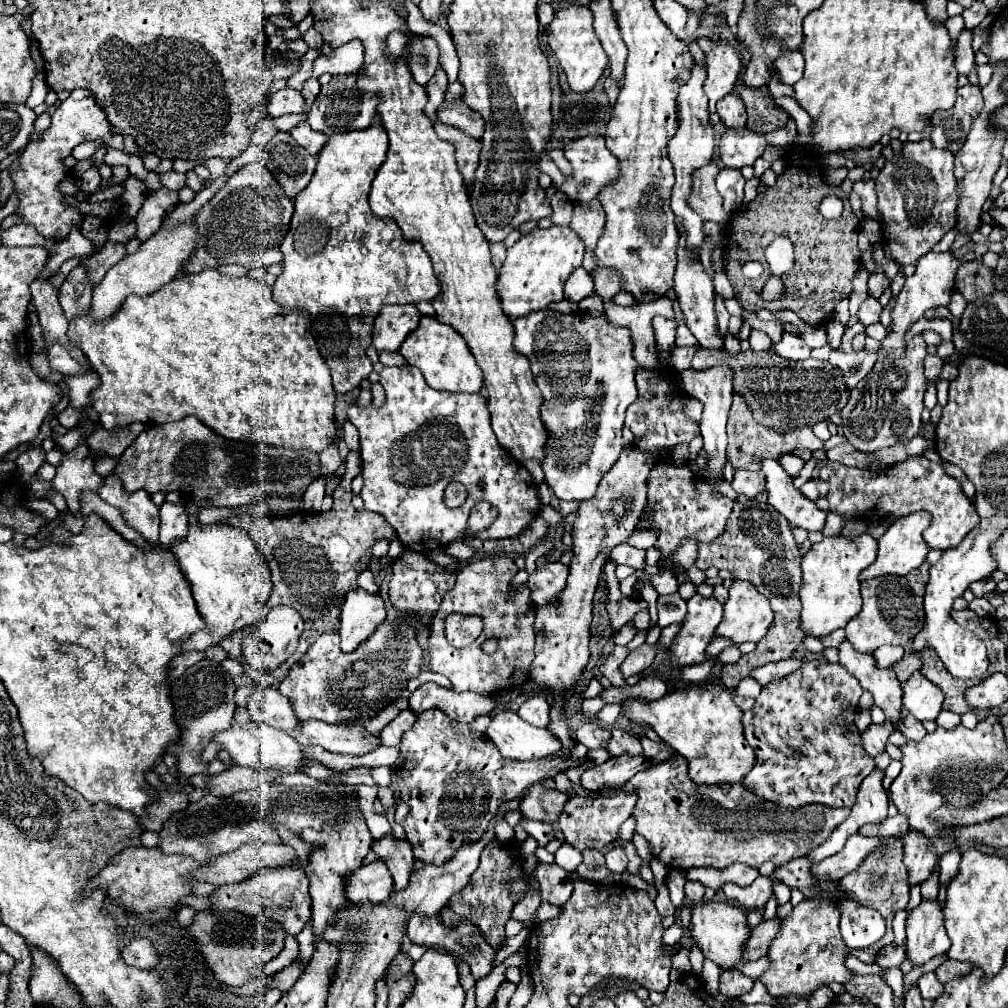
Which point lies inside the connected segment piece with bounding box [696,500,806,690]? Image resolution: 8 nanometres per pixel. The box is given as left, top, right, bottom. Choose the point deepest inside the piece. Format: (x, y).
(757, 545)

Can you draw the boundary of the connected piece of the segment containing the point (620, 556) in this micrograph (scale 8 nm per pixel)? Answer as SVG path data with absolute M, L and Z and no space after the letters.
M628 544L616 546L616 548L610 552L610 558L612 558L616 564L626 564L626 566L632 566L632 568L636 568L636 570L644 570L644 568L646 568L646 550L634 548L634 546L628 546Z

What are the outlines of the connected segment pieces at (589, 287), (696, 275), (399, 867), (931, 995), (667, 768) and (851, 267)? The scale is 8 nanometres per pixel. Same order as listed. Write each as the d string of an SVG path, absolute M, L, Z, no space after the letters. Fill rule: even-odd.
M578 268L574 270L574 274L568 278L566 288L564 288L564 296L572 302L580 302L582 298L590 296L594 292L594 282L590 278L590 272L586 268Z
M676 218L676 224L678 224L678 230L680 230L680 246L678 246L678 268L676 268L676 276L674 276L674 292L678 296L680 310L682 310L684 318L686 318L686 324L688 324L690 332L696 336L700 346L708 348L708 350L720 350L722 348L722 338L718 334L716 314L714 314L714 284L708 278L708 274L704 272L702 264L692 262L690 254L686 252L680 218Z
M386 834L380 842L374 842L372 850L388 864L388 870L394 878L394 892L404 890L410 882L410 874L414 872L414 854L410 850L410 842L400 842L392 834Z
M928 972L928 974L920 976L918 988L920 988L924 1000L938 1000L938 994L942 994L942 990L944 990L944 986L938 982L934 972Z
M680 754L638 772L630 782L618 788L608 786L600 792L606 796L614 790L634 792L638 796L632 812L632 818L636 820L636 834L648 840L654 858L664 862L668 868L680 870L696 866L726 868L734 862L760 868L766 860L782 866L820 846L840 824L832 820L832 808L822 804L782 808L750 794L750 790L740 784L698 786L690 782L686 774L686 760Z
M794 146L790 148L786 156L786 168L784 174L778 176L776 184L766 190L766 196L760 204L754 206L754 202L748 208L742 208L742 212L734 214L730 218L730 228L726 226L724 234L728 240L724 240L724 246L728 250L728 264L726 264L726 276L730 284L734 286L736 300L746 310L782 310L788 308L796 312L806 324L818 326L832 318L834 308L840 298L848 296L852 290L854 274L860 266L860 248L856 244L858 238L858 218L850 208L848 194L842 194L838 186L830 186L824 182L824 168L820 166L820 154L814 152L810 146ZM824 194L836 194L844 202L844 214L838 220L826 220L818 214L818 202ZM784 234L792 240L796 258L794 268L786 274L782 274L782 280L786 284L786 296L778 302L764 302L760 300L760 292L764 282L772 276L770 268L764 268L762 276L758 280L750 280L742 274L740 264L746 260L758 260L766 266L764 248L774 240L774 236Z

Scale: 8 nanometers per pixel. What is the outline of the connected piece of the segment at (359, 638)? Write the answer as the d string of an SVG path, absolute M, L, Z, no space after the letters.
M364 588L346 592L346 598L340 606L342 652L352 652L376 630L384 618L386 610L380 594L370 594Z

